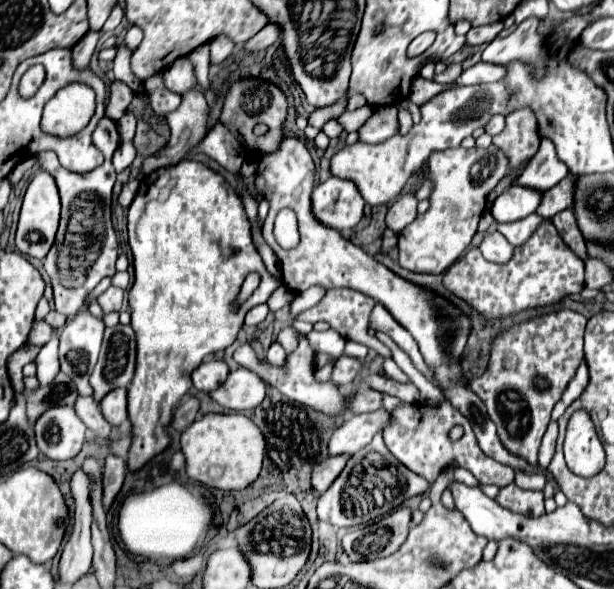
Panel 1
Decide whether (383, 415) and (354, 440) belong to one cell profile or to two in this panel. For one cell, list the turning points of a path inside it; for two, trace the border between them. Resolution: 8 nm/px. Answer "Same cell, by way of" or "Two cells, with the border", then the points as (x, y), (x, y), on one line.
Same cell, by way of (369, 428)

